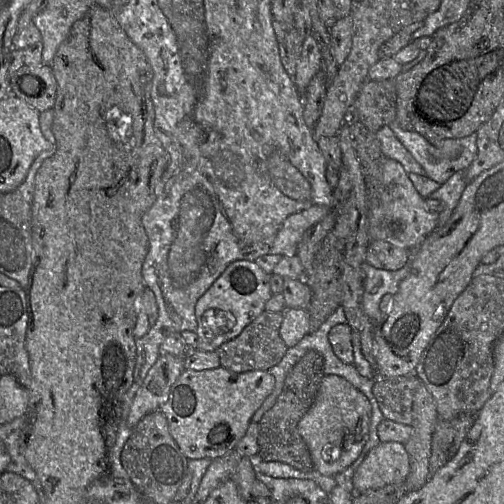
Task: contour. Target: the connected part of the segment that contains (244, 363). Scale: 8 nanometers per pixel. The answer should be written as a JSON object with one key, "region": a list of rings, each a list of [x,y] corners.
{"region":[[[265,310],[234,339],[225,342],[216,350],[220,366],[235,373],[268,371],[284,357],[287,346],[280,336],[283,313]]]}

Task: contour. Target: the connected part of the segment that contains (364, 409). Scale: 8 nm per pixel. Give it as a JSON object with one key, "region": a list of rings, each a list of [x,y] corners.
{"region":[[[324,375],[312,407],[298,423],[314,469],[322,475],[335,476],[354,463],[368,440],[371,414],[369,400],[349,381],[337,375]]]}

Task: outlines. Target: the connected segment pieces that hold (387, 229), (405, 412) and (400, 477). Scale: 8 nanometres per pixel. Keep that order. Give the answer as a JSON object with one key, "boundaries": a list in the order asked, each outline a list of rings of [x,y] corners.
{"boundaries":[[[[383,156],[380,185],[369,185],[369,228],[372,241],[387,241],[393,245],[411,249],[428,236],[439,225],[439,213],[431,211],[415,189],[408,173],[396,160]]],[[[415,372],[390,378],[377,378],[373,395],[385,419],[412,424],[412,406],[415,391],[423,383]]],[[[380,442],[356,469],[352,478],[353,492],[362,494],[389,484],[405,482],[409,472],[409,456],[404,444]]]]}

